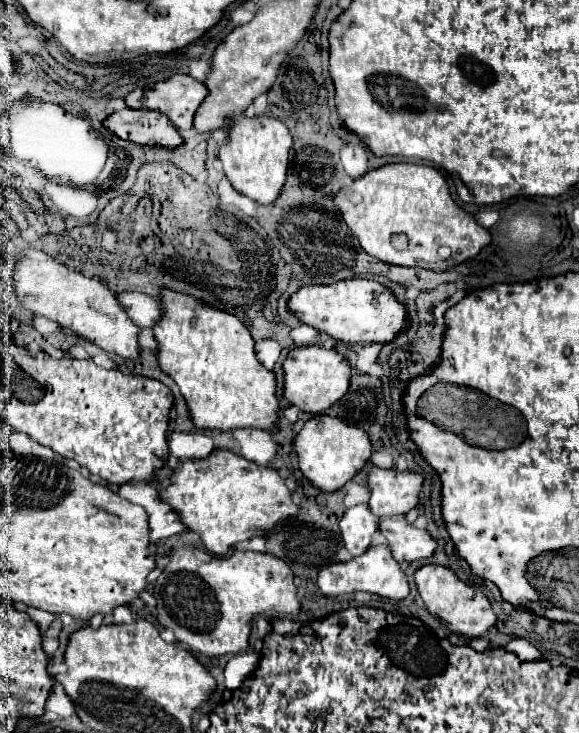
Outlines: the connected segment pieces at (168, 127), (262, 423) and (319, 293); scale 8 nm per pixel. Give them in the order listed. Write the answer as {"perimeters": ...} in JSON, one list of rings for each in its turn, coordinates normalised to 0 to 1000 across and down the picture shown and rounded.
{"perimeters":[[[[216,147],[192,156],[178,169],[209,191],[226,191],[233,196],[282,199],[288,205],[302,205],[316,196],[316,188],[302,169],[268,150]]],[[[282,398],[278,420],[282,431],[264,447],[275,467],[275,499],[309,527],[333,578],[347,587],[385,589],[406,584],[482,587],[478,516],[444,491],[437,480],[440,467],[420,439],[306,398]]],[[[627,379],[589,382],[568,390],[523,390],[499,409],[499,420],[523,442],[534,442],[551,453],[599,469],[668,469],[706,447],[703,420],[682,407],[682,401],[668,390]]]]}

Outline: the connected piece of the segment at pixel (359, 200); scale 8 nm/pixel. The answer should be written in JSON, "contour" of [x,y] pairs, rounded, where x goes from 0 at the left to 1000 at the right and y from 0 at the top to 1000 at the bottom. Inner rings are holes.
{"contour":[[[668,224],[637,232],[627,243],[613,246],[603,259],[589,259],[575,276],[589,286],[603,314],[620,325],[627,341],[668,360],[762,371],[820,352],[838,333],[848,333],[845,314],[827,308],[813,292],[782,276],[765,237],[748,226]],[[682,319],[699,319],[706,338],[682,341],[675,336]],[[762,336],[782,341],[775,355],[758,352],[755,341]]]}

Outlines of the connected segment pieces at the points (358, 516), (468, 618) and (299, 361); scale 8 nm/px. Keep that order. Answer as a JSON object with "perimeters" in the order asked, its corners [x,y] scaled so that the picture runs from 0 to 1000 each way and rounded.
{"perimeters":[[[[620,688],[596,696],[585,720],[596,748],[610,759],[623,759],[641,745],[644,729],[655,723],[655,707],[637,696],[637,690]]],[[[734,769],[717,780],[717,794],[720,794],[720,805],[724,805],[737,832],[751,843],[758,843],[779,862],[789,862],[807,870],[827,870],[848,854],[855,854],[858,840],[855,840],[845,819],[838,816],[838,810],[820,805],[817,799],[807,799],[803,794],[796,794],[782,783],[779,775],[758,772],[758,769]]],[[[516,472],[499,480],[489,494],[492,532],[489,540],[499,551],[516,554],[523,562],[554,565],[568,554],[582,551],[603,532],[606,524],[606,497],[579,477],[561,477],[558,472]]]]}

